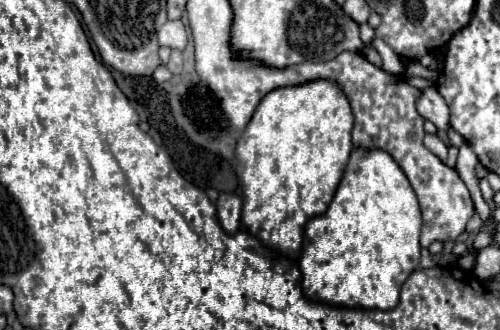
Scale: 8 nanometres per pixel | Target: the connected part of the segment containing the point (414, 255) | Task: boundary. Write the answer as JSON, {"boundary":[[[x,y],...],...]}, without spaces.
{"boundary":[[[356,146],[328,210],[304,226],[298,258],[304,296],[346,308],[392,310],[404,280],[420,264],[420,224],[416,194],[396,160],[386,150]]]}

